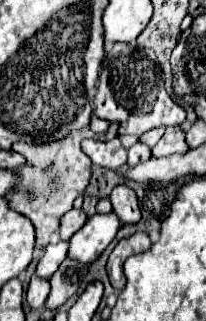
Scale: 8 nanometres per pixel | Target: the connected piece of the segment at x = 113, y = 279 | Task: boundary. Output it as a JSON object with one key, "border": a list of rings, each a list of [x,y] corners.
{"border":[[[134,233],[132,237],[118,241],[118,245],[112,249],[112,253],[108,257],[108,277],[110,277],[110,283],[116,291],[124,289],[124,285],[126,285],[126,277],[124,277],[124,269],[122,269],[124,261],[130,255],[148,251],[150,247],[152,247],[152,243],[146,233]]]}

